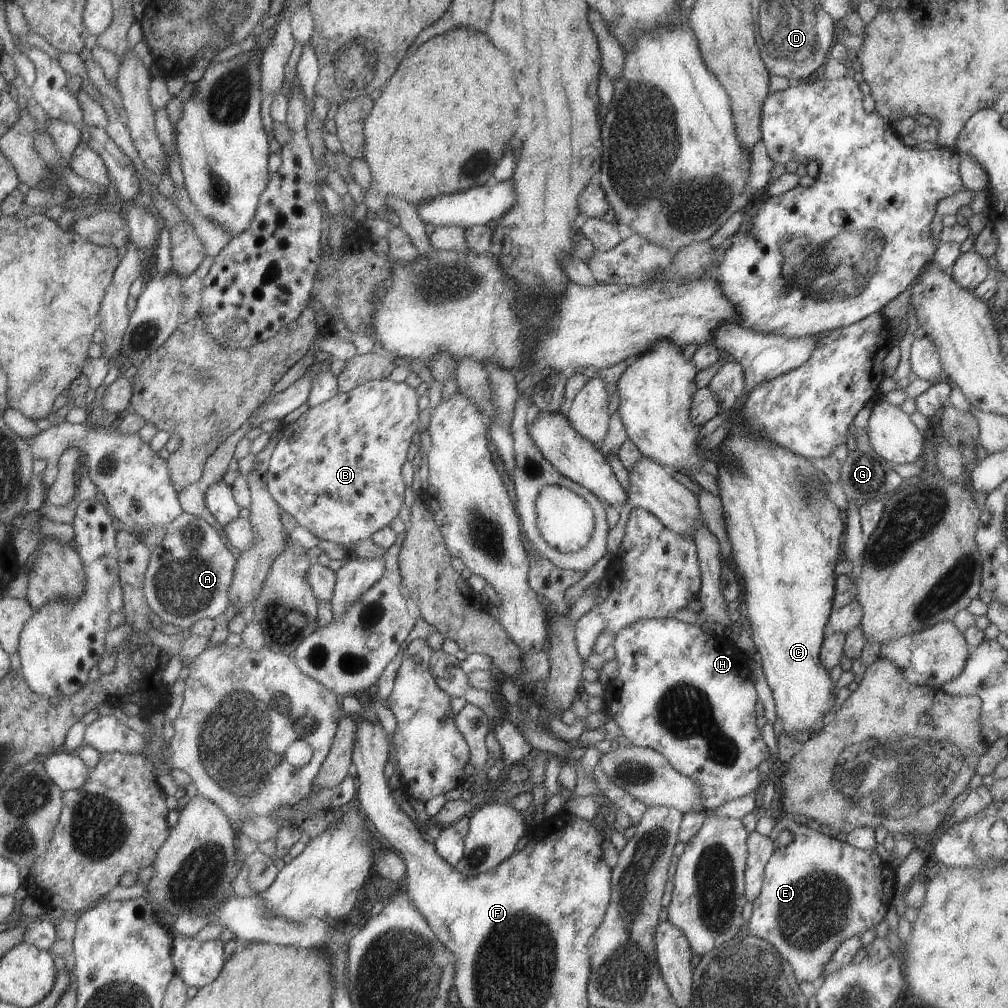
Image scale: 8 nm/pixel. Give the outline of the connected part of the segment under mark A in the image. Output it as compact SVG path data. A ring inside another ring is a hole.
M183 512L165 525L164 529L164 538L160 546L151 550L148 568L144 574L143 591L152 612L164 623L174 624L181 630L204 618L217 618L222 615L230 604L228 588L234 580L237 557L226 547L216 528L193 514Z

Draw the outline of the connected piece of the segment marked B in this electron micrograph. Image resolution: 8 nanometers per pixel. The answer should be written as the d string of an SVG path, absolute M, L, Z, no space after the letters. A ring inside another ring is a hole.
M389 378L384 380L371 380L360 383L360 386L353 388L345 393L338 393L318 406L310 407L296 421L284 424L281 428L282 436L278 440L276 448L269 460L268 472L266 475L266 484L268 492L272 498L283 508L288 514L294 517L296 522L302 528L306 528L310 533L314 534L320 541L332 541L336 544L353 546L357 542L365 538L371 538L377 530L388 527L390 522L398 516L398 512L404 506L404 489L406 483L402 476L402 466L408 460L407 452L412 444L412 438L419 428L419 396L416 389L410 387L405 382L394 382Z

